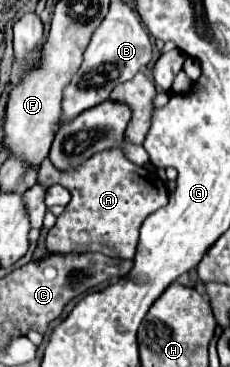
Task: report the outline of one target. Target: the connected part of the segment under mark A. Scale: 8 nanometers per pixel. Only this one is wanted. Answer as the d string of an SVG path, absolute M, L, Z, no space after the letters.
M120 146L110 148L106 152L94 154L90 160L86 160L82 166L70 172L60 172L52 166L52 162L46 158L40 166L40 184L62 184L66 190L70 190L72 200L64 210L64 216L60 216L50 228L46 238L46 248L54 254L66 254L66 252L104 252L106 256L118 256L118 258L134 258L136 244L138 244L138 230L144 222L144 218L158 208L168 204L168 190L166 184L158 178L156 172L140 168L132 164Z

